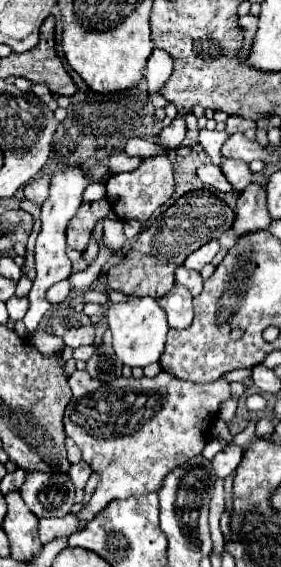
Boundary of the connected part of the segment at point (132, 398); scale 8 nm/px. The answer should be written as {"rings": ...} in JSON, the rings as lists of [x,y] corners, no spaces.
{"rings":[[[76,370],[68,376],[68,384],[72,388],[72,400],[64,412],[64,428],[66,436],[70,436],[78,448],[82,450],[82,458],[102,474],[92,498],[90,508],[82,510],[78,516],[86,524],[96,512],[100,512],[110,500],[126,498],[132,494],[148,494],[160,488],[162,478],[176,466],[184,464],[192,456],[200,454],[208,442],[210,426],[218,418],[220,404],[230,398],[230,384],[224,378],[214,382],[186,382],[170,376],[168,372],[160,372],[152,378],[126,378],[120,376],[112,382],[94,380],[86,370]]]}

